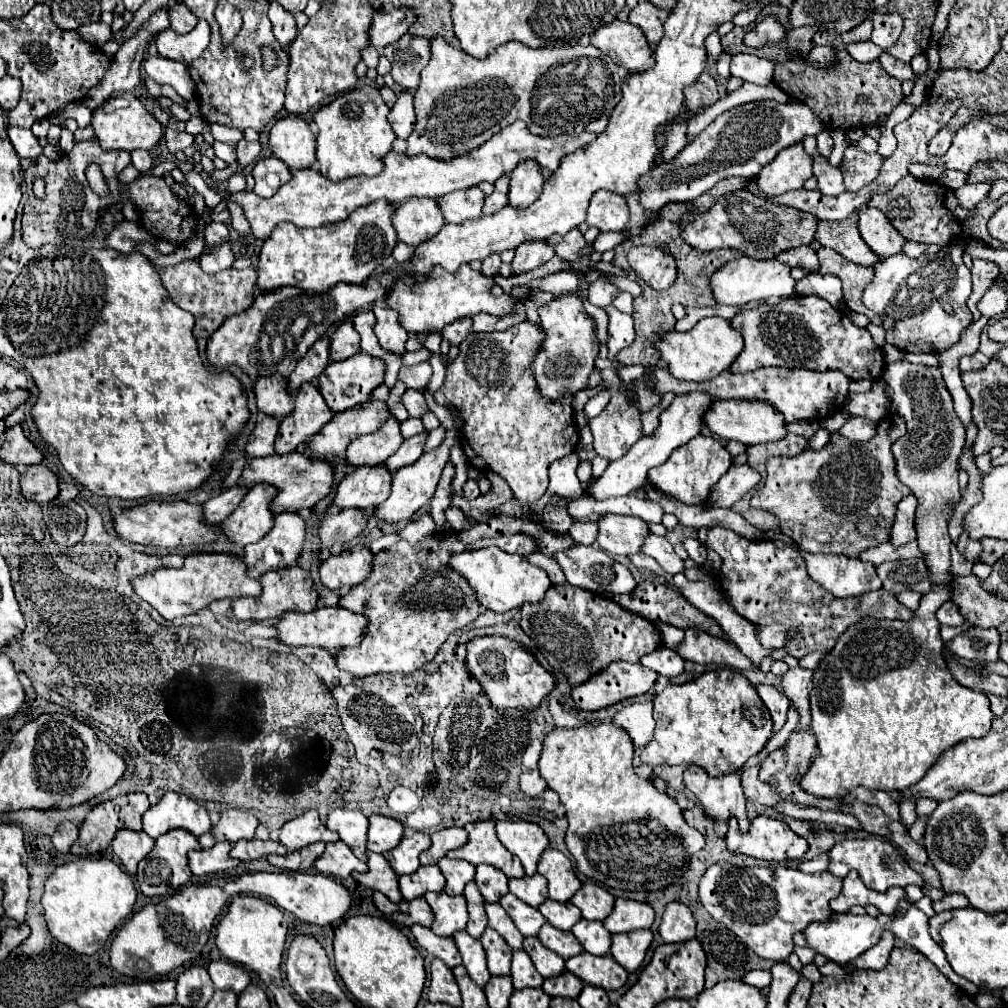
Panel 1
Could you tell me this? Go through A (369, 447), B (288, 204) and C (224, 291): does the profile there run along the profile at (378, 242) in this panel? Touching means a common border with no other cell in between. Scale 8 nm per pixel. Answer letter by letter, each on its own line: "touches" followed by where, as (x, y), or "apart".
A: apart
B: touches (330, 223)
C: touches (256, 280)

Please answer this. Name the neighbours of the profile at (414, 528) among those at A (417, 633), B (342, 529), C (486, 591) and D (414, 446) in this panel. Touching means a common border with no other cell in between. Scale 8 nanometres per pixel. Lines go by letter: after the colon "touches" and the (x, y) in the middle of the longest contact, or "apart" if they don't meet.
A: touches (419, 542)
B: apart
C: apart
D: apart

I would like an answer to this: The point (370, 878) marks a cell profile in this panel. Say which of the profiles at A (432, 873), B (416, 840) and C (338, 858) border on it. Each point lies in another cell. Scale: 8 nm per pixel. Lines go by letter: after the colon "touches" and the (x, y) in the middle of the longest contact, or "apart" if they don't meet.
A: touches (400, 889)
B: touches (390, 865)
C: touches (360, 872)

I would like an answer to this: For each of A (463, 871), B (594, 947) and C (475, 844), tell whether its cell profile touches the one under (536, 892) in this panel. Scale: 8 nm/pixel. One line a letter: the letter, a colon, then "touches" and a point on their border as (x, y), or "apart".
A: apart
B: apart
C: touches (516, 877)

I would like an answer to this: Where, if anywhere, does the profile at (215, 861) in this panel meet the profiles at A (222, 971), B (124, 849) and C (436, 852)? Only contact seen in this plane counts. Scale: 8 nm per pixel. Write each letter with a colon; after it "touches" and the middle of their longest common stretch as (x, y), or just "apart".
A: apart
B: apart
C: apart

